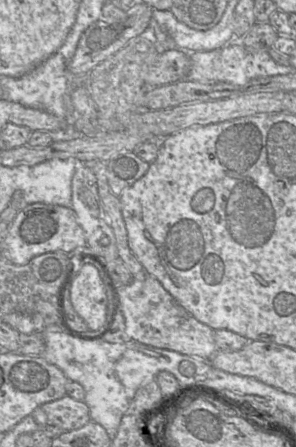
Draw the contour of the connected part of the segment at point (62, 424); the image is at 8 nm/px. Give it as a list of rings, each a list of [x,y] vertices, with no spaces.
[[[68,395],[42,404],[32,416],[39,426],[55,425],[65,431],[78,429],[91,420],[87,404]]]

